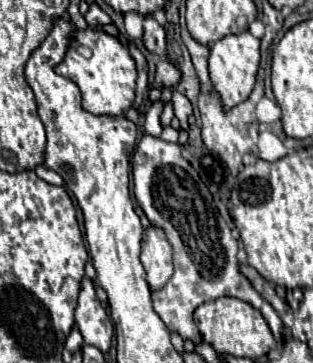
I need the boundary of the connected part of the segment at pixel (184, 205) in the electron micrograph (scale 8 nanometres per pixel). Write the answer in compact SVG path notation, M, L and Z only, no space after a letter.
M144 135L134 151L132 157L132 179L134 179L134 197L138 201L138 205L144 209L146 217L150 219L150 223L160 225L166 229L168 241L174 249L174 275L168 279L168 283L158 289L152 291L152 299L154 299L154 311L160 315L160 319L166 323L166 327L170 331L178 331L182 335L182 339L192 339L194 343L202 341L202 335L192 319L194 311L198 305L218 299L218 297L236 297L240 301L250 303L254 309L258 309L264 319L268 321L274 337L282 343L282 319L280 315L274 311L274 307L262 299L258 293L254 293L254 289L250 289L250 281L246 281L246 277L242 277L242 273L238 273L238 243L230 233L230 227L226 225L226 221L220 217L210 191L206 189L206 185L200 181L198 173L194 171L194 167L182 157L182 149L178 143L168 143L162 141L160 137L154 135Z

